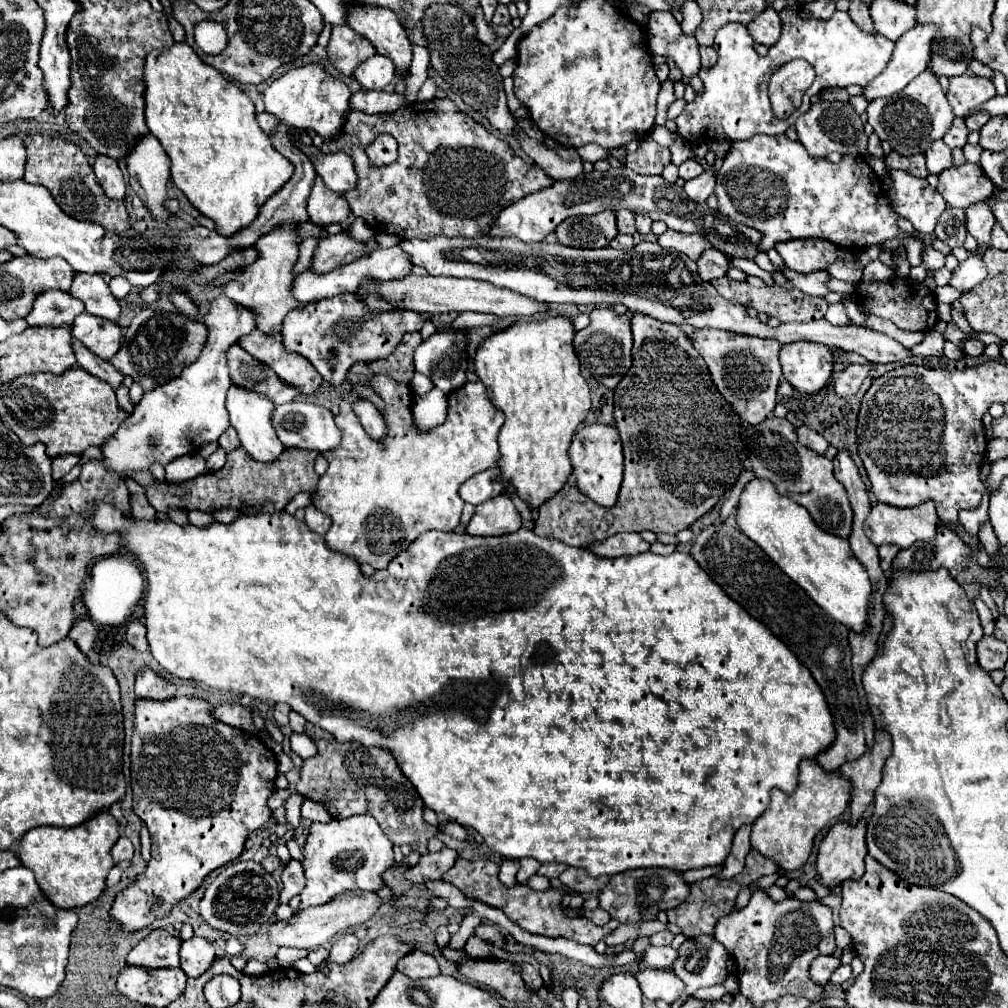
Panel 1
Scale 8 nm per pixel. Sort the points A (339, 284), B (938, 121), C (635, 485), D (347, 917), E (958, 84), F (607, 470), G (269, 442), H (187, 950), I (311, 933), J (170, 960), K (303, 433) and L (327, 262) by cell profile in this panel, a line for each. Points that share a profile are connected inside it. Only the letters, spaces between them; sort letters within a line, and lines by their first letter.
A
B
C
D I
E
F
G
H
J
K
L

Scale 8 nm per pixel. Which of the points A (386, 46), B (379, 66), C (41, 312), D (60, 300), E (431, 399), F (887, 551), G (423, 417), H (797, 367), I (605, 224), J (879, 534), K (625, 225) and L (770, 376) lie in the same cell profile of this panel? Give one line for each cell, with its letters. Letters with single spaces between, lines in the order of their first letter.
A
B
C D
E G
F
H
I
J
K
L

